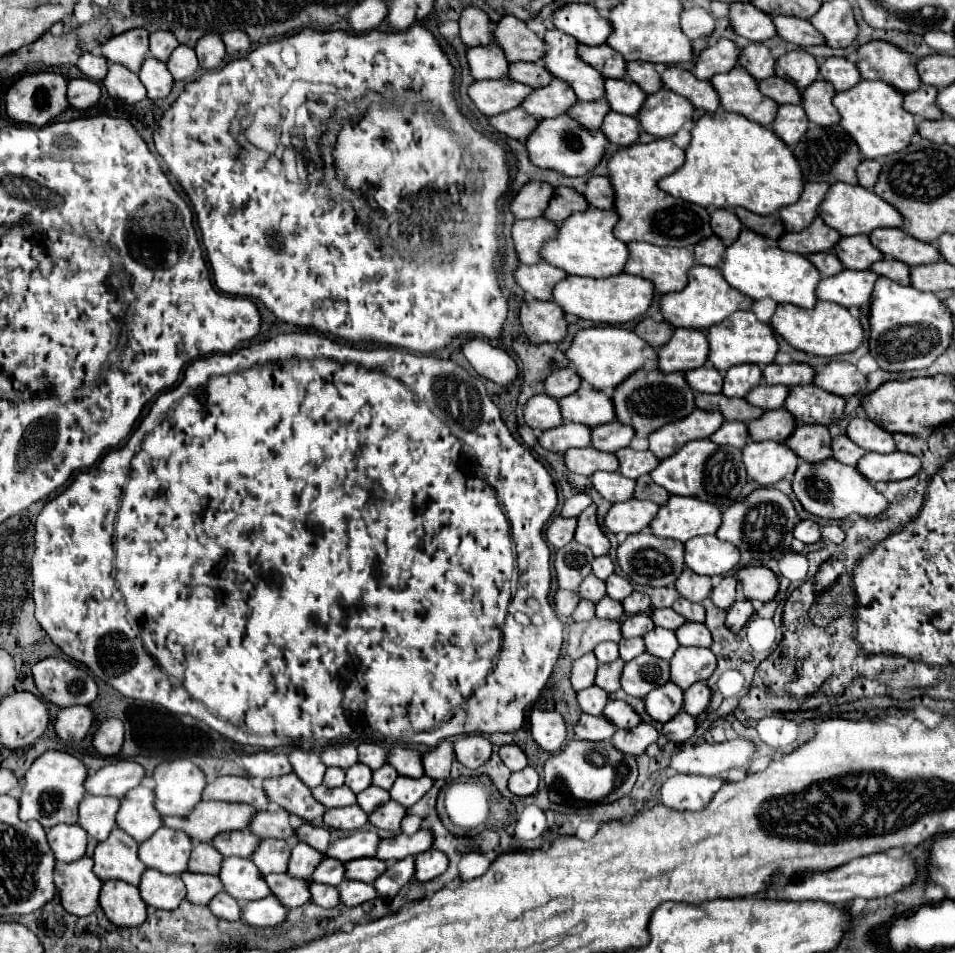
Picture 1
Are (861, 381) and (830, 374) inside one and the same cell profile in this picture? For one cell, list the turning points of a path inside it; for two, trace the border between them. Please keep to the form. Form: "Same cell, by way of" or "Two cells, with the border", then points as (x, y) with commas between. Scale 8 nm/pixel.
Same cell, by way of (846, 377)

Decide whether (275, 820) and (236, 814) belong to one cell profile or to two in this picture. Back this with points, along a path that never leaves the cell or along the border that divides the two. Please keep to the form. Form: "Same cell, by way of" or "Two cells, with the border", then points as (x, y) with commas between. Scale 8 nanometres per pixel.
Two cells, with the border (248, 830), (249, 821), (253, 818), (253, 815), (256, 813), (256, 810)

